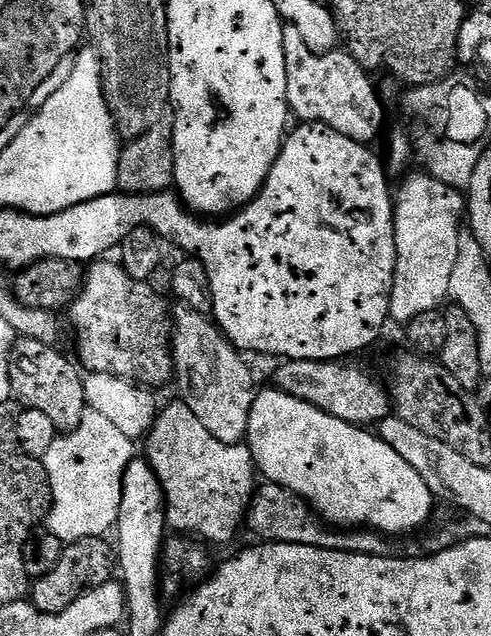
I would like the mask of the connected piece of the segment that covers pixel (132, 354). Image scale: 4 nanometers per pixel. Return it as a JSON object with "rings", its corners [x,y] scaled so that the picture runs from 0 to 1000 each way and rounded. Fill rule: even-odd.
{"rings":[[[210,404],[173,421],[167,453],[138,484],[143,508],[151,513],[151,533],[159,538],[159,564],[177,585],[220,586],[308,612],[350,596],[348,522],[350,495],[322,458],[299,440],[271,439],[248,421],[246,412],[222,414]]]}

